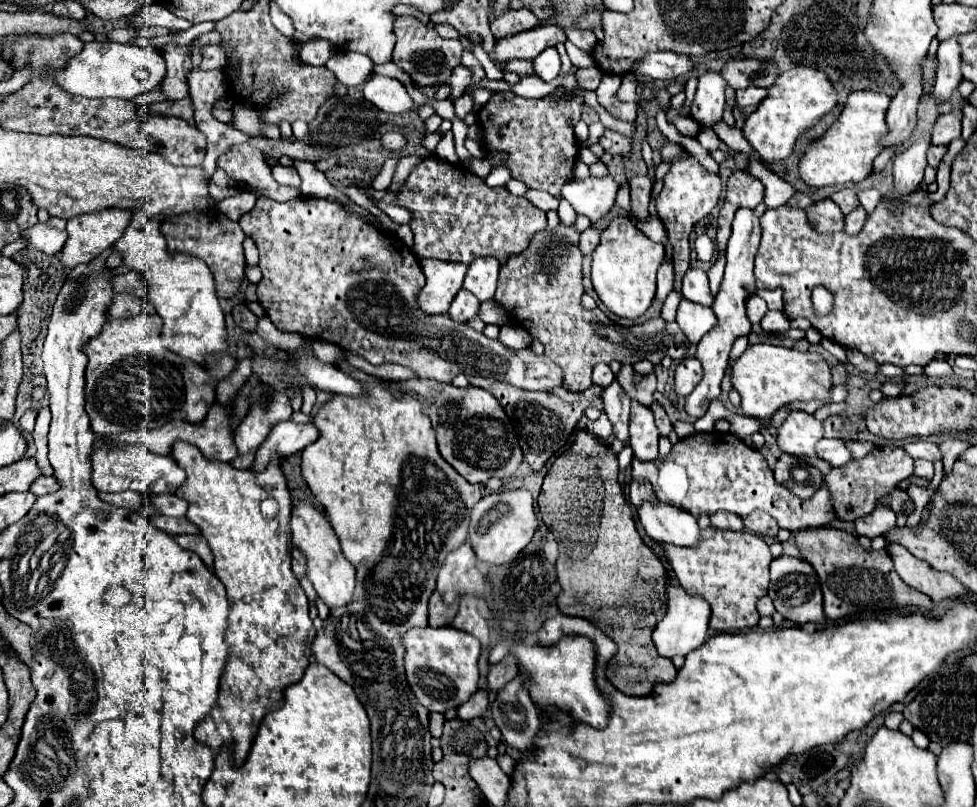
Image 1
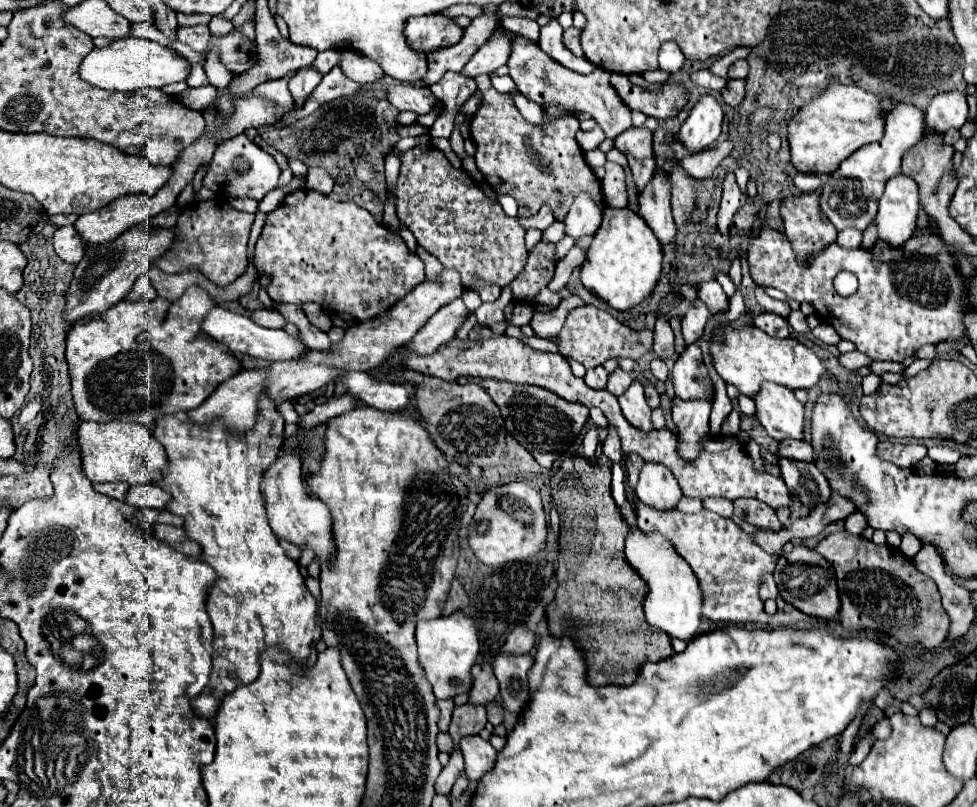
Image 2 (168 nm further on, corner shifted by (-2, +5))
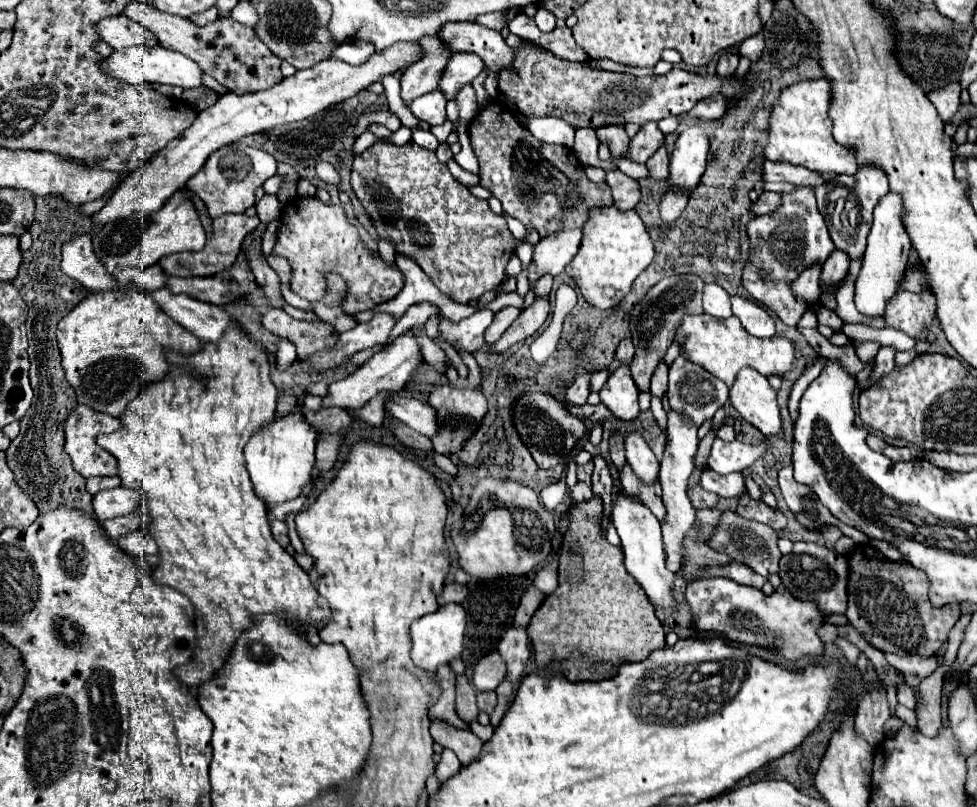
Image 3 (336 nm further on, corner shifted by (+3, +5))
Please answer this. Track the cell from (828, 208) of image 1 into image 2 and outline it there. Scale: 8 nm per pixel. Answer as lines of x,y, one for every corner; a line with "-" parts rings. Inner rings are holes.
820,192
788,198
782,204
780,214
784,218
786,236
790,238
800,260
812,252
820,252
824,246
836,240
838,232
820,208

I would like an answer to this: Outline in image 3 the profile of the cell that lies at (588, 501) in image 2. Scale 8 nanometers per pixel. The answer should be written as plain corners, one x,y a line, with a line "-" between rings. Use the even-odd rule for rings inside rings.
597,496
571,508
571,522
563,536
563,548
559,554
559,588
545,598
543,606
535,612
527,626
537,668
547,672
559,668
569,682
615,678
623,662
639,662
653,650
665,648
665,634
659,618
655,616
655,608
649,604
641,586
625,570
621,548
611,546
603,538
601,508
601,498

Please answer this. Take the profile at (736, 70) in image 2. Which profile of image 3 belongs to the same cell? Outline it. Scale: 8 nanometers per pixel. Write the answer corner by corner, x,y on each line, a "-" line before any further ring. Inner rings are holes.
725,52
717,62
717,74
719,76
733,76
737,70
739,56
735,52

